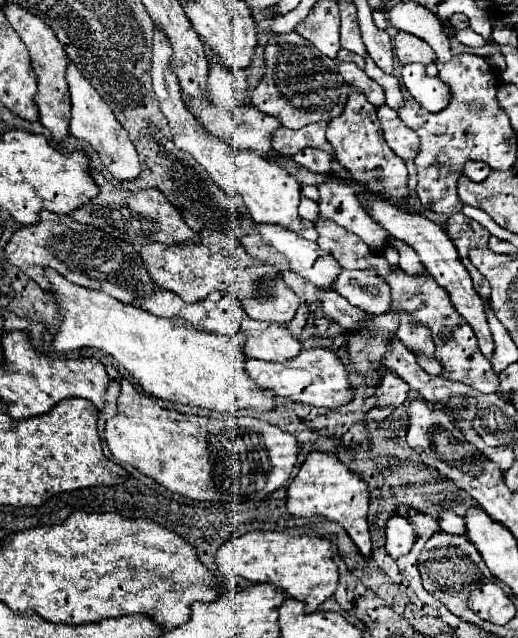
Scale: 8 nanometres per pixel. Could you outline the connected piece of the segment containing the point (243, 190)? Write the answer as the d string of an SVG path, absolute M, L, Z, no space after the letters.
M155 24L155 28L153 28L153 58L151 58L151 62L153 62L153 68L151 68L153 92L155 92L155 96L161 104L161 110L169 122L173 144L179 150L189 152L209 172L213 182L223 192L227 192L229 196L233 196L233 194L241 196L245 202L245 208L251 212L251 218L255 222L281 224L281 226L297 232L299 236L303 236L307 240L317 240L315 224L303 222L297 214L297 206L299 206L299 198L301 198L301 186L297 186L297 182L293 182L293 178L289 178L289 174L285 174L285 170L281 170L281 166L267 162L263 156L259 156L253 150L235 150L223 138L207 134L197 124L193 114L181 102L181 88L179 88L177 76L173 74L173 68L169 64L171 54L173 54L173 50L171 50L169 40L165 38L165 32L161 30L161 26Z

